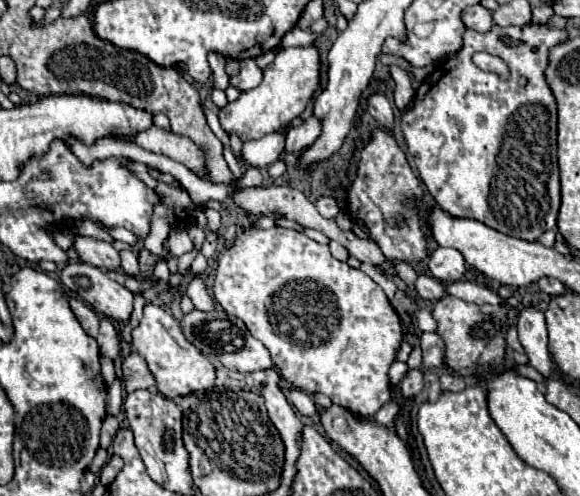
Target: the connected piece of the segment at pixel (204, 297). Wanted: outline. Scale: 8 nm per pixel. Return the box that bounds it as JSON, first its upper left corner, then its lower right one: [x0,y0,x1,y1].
[187,275,215,309]

